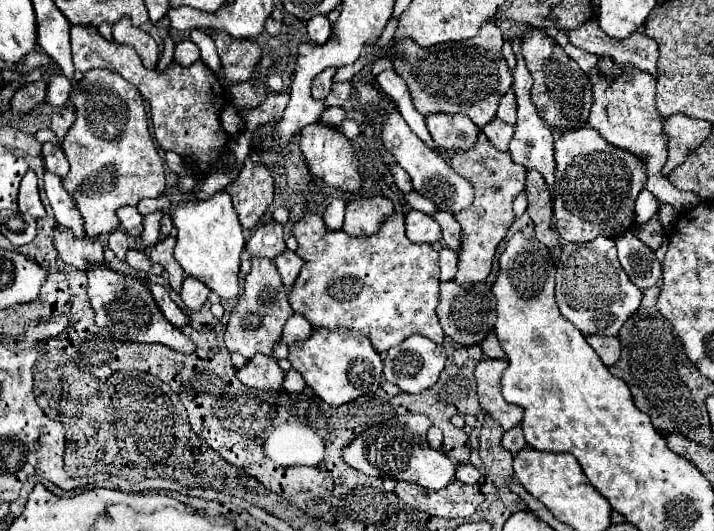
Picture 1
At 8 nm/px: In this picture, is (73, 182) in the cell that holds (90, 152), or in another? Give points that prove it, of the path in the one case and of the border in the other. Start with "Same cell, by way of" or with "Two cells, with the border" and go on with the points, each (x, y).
Same cell, by way of (87, 170)

